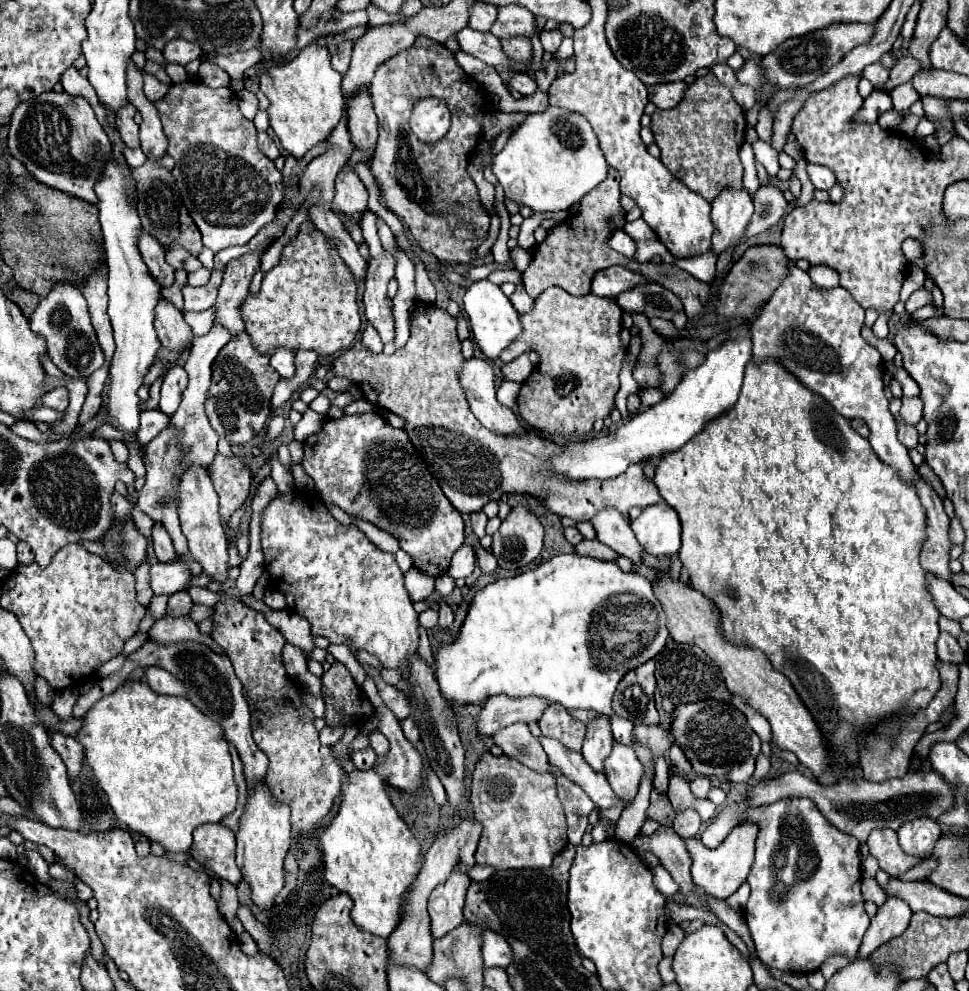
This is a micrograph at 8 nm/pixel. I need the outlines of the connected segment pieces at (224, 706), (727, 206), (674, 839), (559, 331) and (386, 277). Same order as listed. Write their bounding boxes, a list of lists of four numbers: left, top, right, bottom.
[[74,641,268,791],[712,189,754,255],[632,827,706,909],[500,287,628,437],[364,251,394,343]]

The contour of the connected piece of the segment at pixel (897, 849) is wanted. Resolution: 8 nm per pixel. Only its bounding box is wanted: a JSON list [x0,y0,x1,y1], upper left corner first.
[866,829,922,877]

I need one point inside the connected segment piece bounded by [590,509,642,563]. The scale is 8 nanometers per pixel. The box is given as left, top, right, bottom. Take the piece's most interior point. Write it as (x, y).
(612, 529)

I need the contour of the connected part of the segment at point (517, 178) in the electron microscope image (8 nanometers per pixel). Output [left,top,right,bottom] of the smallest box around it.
[492,107,608,213]

